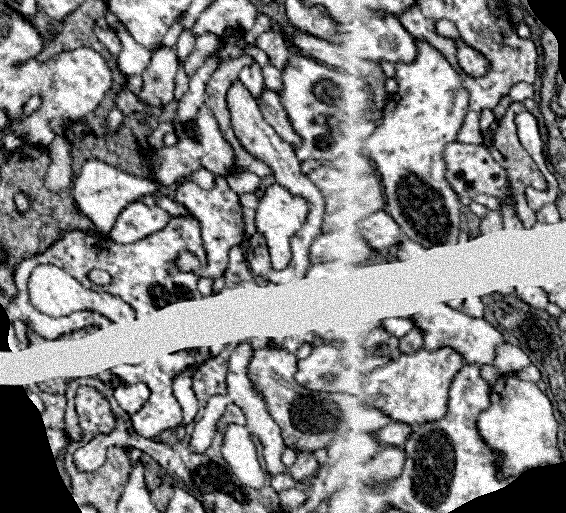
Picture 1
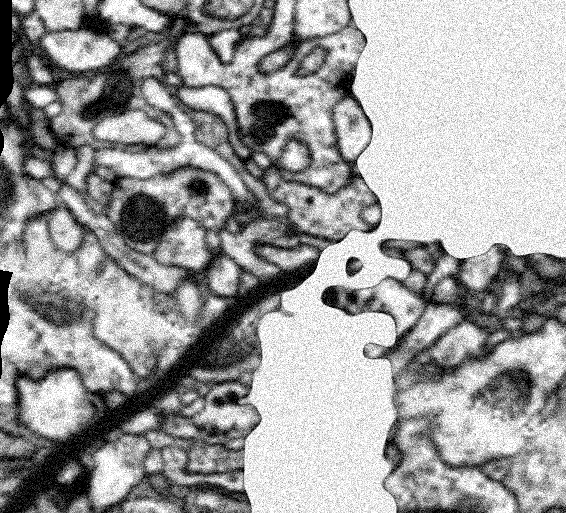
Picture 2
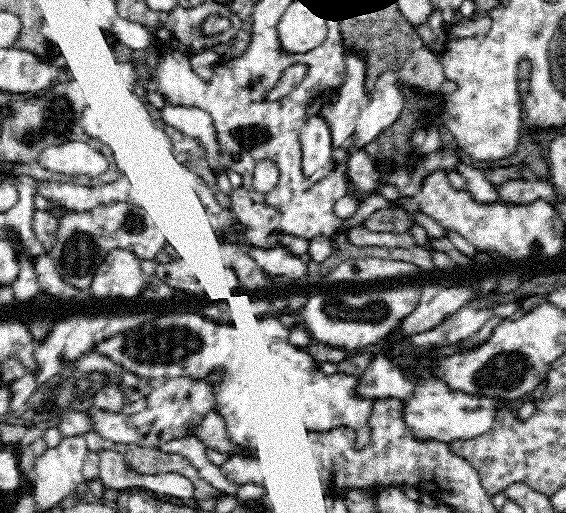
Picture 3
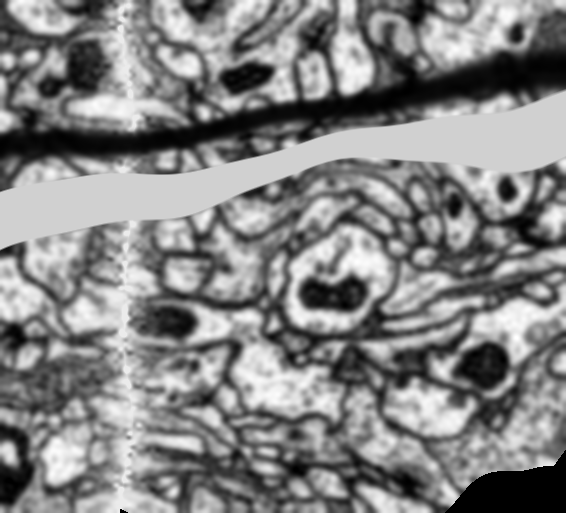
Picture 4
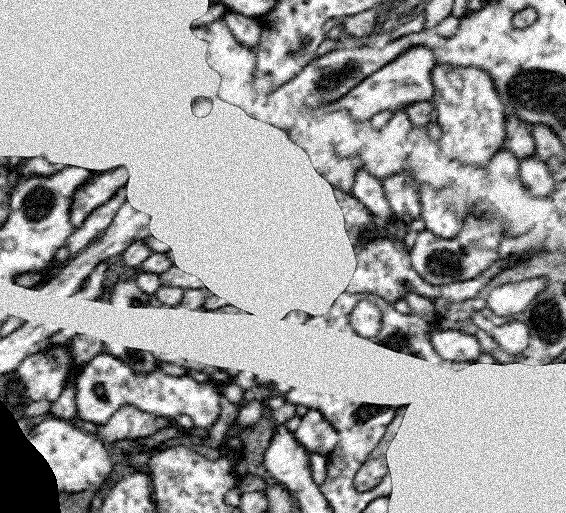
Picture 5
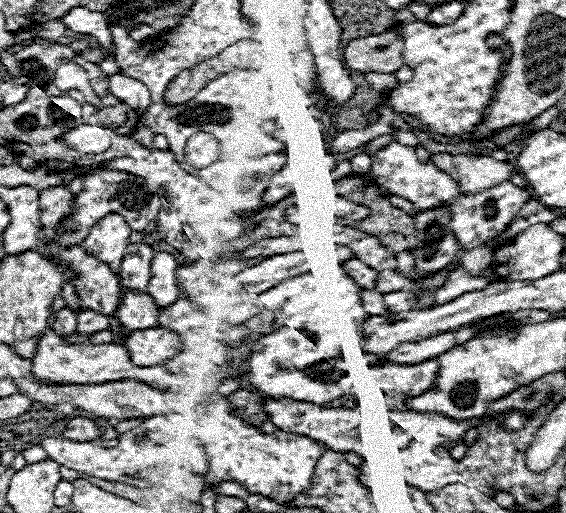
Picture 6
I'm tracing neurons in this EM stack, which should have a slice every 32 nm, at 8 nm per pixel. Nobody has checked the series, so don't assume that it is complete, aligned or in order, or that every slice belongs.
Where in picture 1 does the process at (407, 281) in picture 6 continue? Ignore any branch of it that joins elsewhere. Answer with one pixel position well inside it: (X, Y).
(250, 75)

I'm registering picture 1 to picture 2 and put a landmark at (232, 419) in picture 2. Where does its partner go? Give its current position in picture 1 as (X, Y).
(476, 167)

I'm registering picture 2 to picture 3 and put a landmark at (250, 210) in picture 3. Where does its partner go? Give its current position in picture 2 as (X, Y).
(284, 191)

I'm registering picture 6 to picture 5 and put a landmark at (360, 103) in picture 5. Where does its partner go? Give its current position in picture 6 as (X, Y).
(113, 361)

